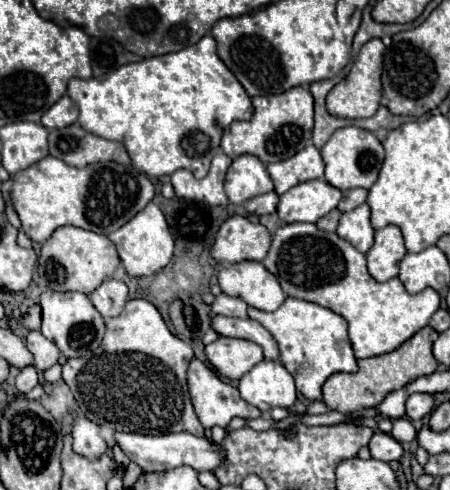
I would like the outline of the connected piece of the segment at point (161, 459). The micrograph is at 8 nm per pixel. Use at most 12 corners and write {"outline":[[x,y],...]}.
{"outline":[[116,432],[144,472],[214,470],[224,450],[190,432]]}

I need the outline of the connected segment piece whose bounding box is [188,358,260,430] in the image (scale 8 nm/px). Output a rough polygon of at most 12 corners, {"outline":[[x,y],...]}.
{"outline":[[204,362],[188,366],[188,388],[206,430],[234,416],[258,418],[238,388]]}

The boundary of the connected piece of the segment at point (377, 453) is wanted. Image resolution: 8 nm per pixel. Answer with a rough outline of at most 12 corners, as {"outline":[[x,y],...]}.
{"outline":[[390,434],[370,438],[370,454],[376,460],[400,460],[404,448]]}

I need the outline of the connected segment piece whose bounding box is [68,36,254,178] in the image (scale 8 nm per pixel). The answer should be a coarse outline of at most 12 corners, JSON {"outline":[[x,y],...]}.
{"outline":[[216,40],[72,78],[84,130],[204,178],[252,100]]}

